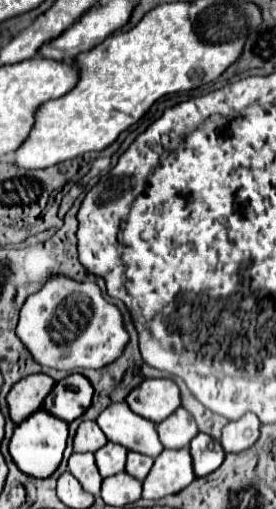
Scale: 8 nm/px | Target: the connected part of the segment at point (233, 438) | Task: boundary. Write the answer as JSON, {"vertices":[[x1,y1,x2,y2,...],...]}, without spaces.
{"vertices":[[245,413,241,419,237,421,229,421,223,427,223,435,221,435,221,445,227,453,237,453,243,449,249,449,257,437,259,437,259,419,253,413]]}

